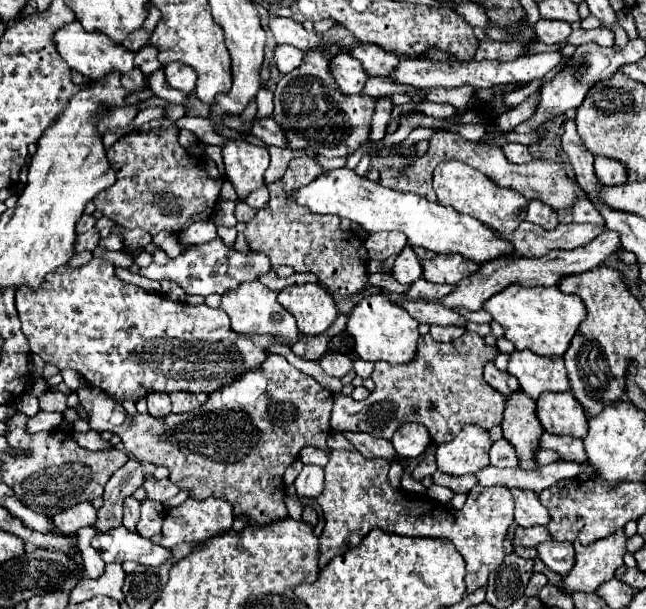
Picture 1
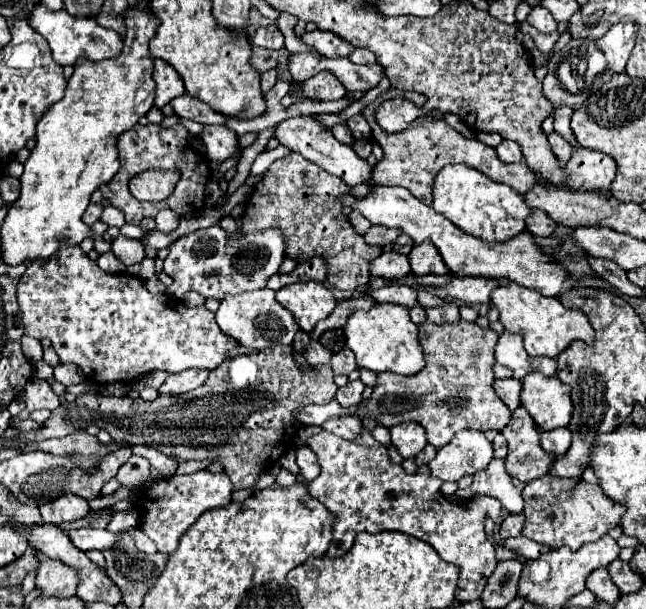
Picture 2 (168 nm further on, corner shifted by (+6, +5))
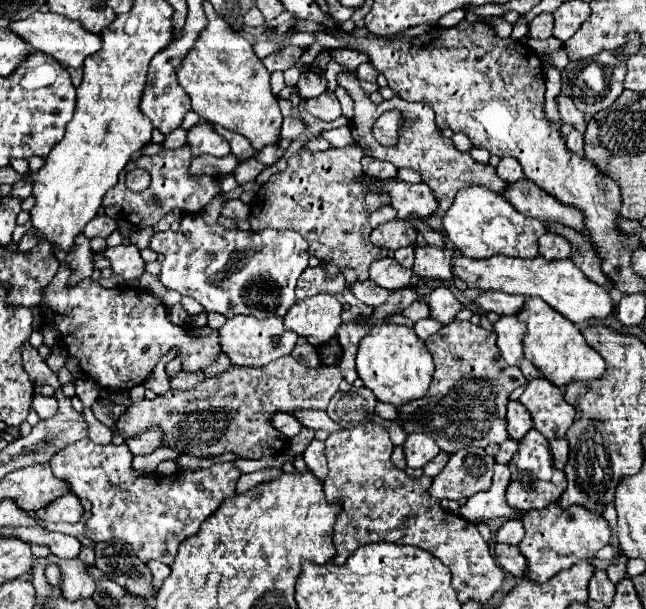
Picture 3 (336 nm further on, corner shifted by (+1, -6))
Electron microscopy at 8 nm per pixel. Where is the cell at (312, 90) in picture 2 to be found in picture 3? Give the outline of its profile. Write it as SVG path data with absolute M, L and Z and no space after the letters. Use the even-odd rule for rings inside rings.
M324 92L318 98L306 100L306 110L310 114L314 114L316 118L320 118L320 120L336 120L336 118L342 116L338 98L334 94L330 94L330 92Z

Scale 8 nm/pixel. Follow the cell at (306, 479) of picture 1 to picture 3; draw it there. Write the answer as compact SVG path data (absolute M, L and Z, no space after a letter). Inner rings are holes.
M312 440L308 444L308 448L304 450L304 460L306 460L306 466L310 472L314 472L316 478L324 480L326 474L328 474L328 466L326 466L326 456L324 456L324 442L320 440Z

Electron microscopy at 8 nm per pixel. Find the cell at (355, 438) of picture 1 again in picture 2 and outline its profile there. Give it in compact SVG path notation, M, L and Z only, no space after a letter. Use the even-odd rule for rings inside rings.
M349 415L349 417L339 417L339 419L329 419L329 421L325 421L321 427L323 427L325 431L329 431L329 433L333 433L333 435L337 435L337 437L349 439L349 441L353 441L353 437L361 435L361 431L363 431L361 419L359 419L359 417L353 417L353 415Z

